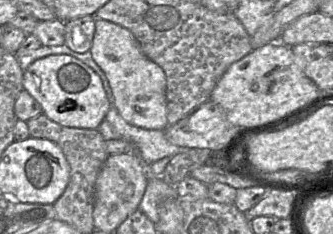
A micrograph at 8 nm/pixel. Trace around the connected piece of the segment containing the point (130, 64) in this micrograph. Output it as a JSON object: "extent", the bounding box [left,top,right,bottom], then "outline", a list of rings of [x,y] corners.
{"extent":[90,19,168,130],"outline":[[[95,19],[90,52],[107,77],[120,116],[127,123],[140,128],[165,130],[168,126],[166,76],[163,69],[144,54],[134,35],[120,25]]]}

